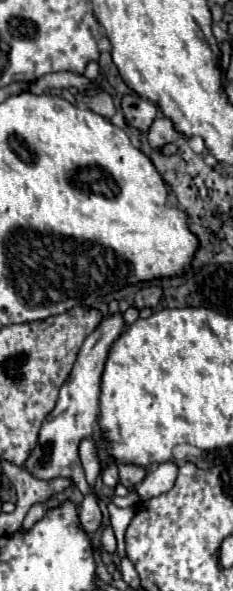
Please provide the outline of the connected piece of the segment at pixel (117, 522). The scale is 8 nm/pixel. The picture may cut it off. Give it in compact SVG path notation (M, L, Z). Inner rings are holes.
M108 498L106 500L106 504L110 514L110 522L111 526L114 530L114 534L117 540L117 552L122 559L126 556L126 547L124 541L124 535L128 524L136 514L136 506L128 507L128 508L118 508L115 506L111 500Z

